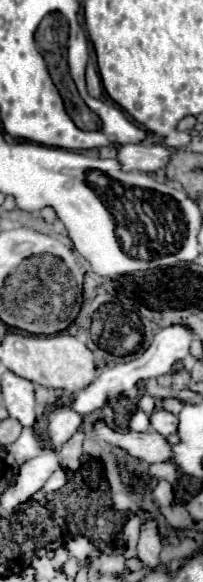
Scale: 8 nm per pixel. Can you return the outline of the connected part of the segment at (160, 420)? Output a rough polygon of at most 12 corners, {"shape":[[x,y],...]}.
{"shape":[[164,408],[150,414],[150,428],[174,434],[178,418]]}

